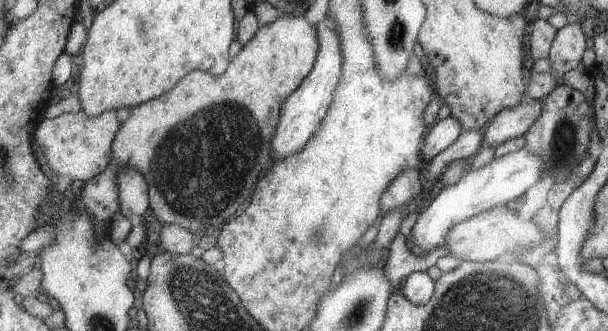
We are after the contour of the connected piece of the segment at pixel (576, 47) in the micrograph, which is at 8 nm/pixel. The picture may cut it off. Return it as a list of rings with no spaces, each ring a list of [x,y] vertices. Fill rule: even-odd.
[[[580,22],[558,24],[556,36],[552,39],[548,60],[550,69],[561,76],[575,69],[585,51],[585,37],[579,28]]]

